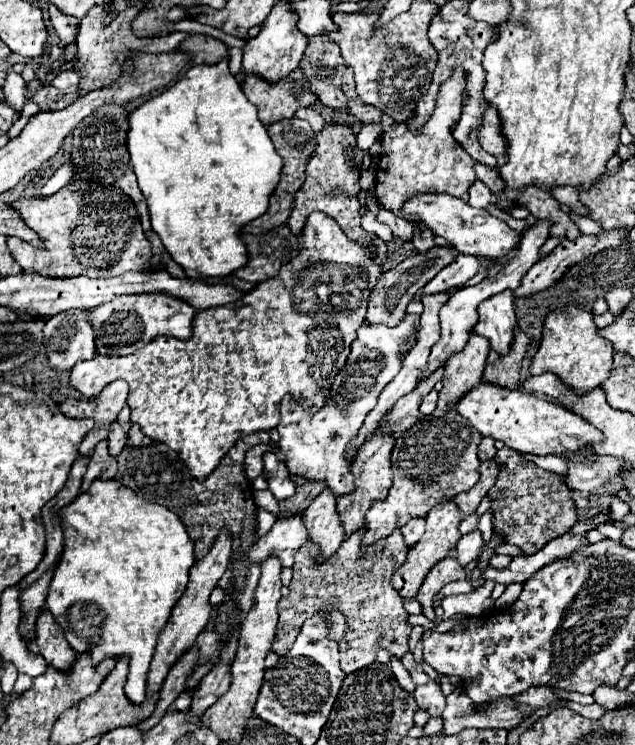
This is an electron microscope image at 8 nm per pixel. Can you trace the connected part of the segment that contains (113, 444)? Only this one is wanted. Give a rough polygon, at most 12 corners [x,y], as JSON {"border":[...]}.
{"border":[[118,421],[110,425],[108,449],[118,457],[126,447],[126,433]]}

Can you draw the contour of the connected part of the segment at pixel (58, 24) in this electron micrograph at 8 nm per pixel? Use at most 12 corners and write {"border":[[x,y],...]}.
{"border":[[50,5],[50,23],[62,45],[74,43],[78,19]]}

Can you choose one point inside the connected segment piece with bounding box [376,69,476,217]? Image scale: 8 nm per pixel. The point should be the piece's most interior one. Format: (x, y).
(431, 161)

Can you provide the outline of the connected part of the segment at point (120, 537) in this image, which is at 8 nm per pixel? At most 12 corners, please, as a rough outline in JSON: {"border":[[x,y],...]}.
{"border":[[116,479],[62,507],[46,609],[140,705],[194,543]]}

